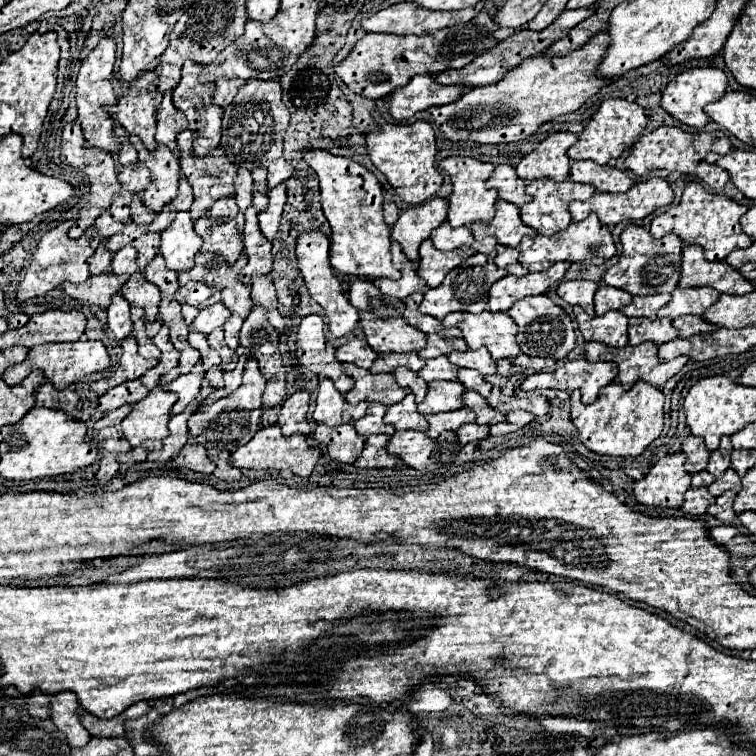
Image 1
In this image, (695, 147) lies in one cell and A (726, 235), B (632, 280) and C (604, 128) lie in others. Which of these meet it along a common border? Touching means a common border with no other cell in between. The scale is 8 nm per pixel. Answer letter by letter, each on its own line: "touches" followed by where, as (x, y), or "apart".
A: touches (702, 183)
B: apart
C: touches (636, 140)

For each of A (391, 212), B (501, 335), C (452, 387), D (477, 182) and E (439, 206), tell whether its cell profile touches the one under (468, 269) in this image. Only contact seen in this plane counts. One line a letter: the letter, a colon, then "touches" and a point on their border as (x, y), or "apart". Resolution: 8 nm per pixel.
A: apart
B: touches (463, 311)
C: apart
D: apart
E: apart

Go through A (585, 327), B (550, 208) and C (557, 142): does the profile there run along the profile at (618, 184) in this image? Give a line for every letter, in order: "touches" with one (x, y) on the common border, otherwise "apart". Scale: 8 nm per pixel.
A: apart
B: touches (583, 183)
C: touches (569, 170)

